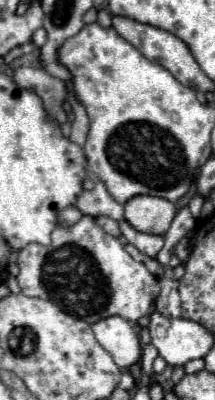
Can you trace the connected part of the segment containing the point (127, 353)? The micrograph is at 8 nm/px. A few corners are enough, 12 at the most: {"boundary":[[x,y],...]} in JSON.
{"boundary":[[120,316],[92,324],[100,346],[120,368],[140,362],[134,326]]}

